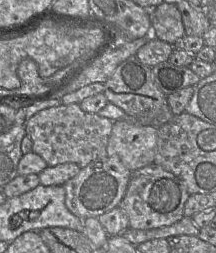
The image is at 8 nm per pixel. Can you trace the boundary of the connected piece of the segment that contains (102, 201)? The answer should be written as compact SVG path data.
M106 157L80 169L79 173L64 185L65 205L80 219L95 217L117 208L127 189L130 171L117 159Z

